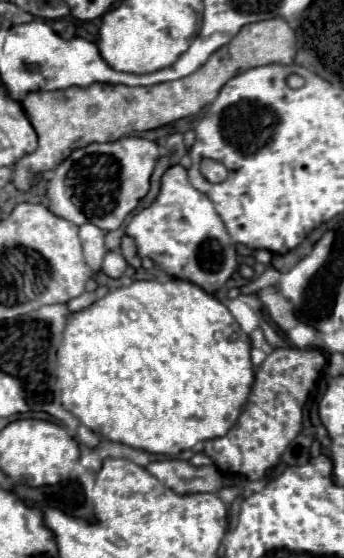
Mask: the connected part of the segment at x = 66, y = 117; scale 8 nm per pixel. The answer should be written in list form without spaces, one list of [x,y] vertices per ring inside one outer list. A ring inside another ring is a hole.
[[[267,19],[259,23],[245,25],[237,37],[215,51],[209,61],[191,73],[189,77],[159,83],[151,87],[127,87],[93,83],[87,89],[69,87],[63,91],[35,91],[21,103],[37,137],[39,147],[35,153],[23,157],[23,163],[37,173],[53,171],[61,161],[65,161],[75,149],[89,143],[117,141],[125,135],[151,131],[173,123],[177,119],[199,113],[207,103],[211,103],[221,87],[241,71],[249,71],[261,65],[291,65],[295,57],[295,33],[283,19]]]

